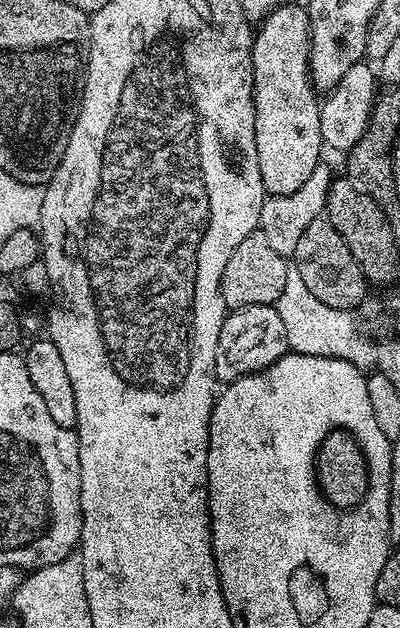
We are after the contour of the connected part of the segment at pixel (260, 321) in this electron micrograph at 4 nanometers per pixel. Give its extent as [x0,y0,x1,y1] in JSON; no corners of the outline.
[216,304,289,385]

